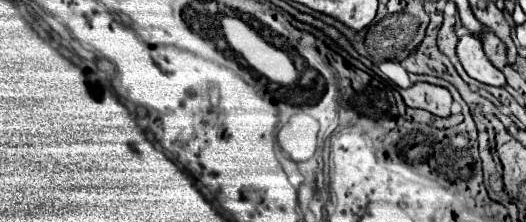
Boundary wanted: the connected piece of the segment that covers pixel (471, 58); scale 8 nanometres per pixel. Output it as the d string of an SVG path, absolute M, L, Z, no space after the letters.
M464 32L460 36L458 58L460 58L464 70L468 72L468 76L472 76L474 80L478 80L482 84L490 84L490 86L506 84L504 74L490 64L490 60L486 58L486 54L482 50L482 42L476 36L472 36L468 32Z

